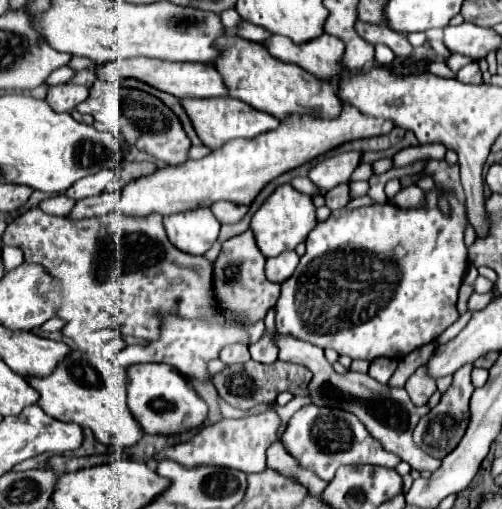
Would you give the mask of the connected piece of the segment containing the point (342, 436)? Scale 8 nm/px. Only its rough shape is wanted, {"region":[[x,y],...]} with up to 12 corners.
{"region":[[303,406],[281,436],[299,466],[331,482],[339,466],[395,468],[357,416]]}

